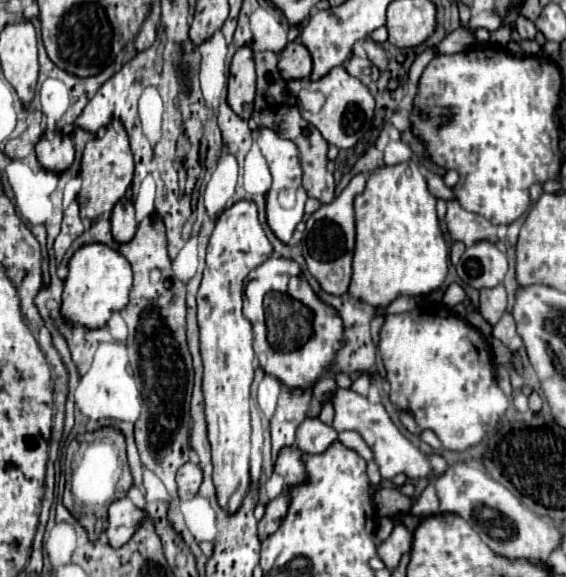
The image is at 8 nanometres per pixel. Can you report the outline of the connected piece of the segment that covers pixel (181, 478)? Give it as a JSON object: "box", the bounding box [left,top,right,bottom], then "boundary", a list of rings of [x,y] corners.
{"box":[177,462,203,500],"boundary":[[[187,462],[181,466],[179,474],[177,474],[177,488],[179,488],[179,498],[181,500],[189,500],[197,494],[199,486],[201,486],[201,480],[203,480],[203,474],[201,474],[201,468]]]}

